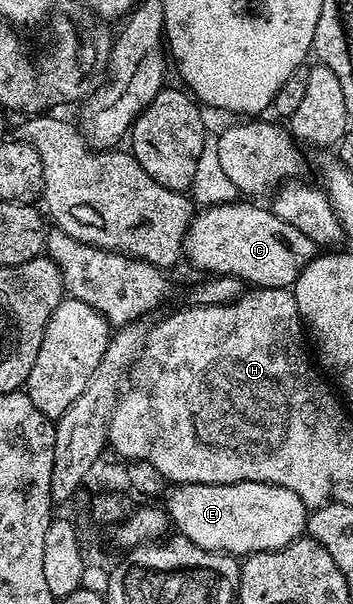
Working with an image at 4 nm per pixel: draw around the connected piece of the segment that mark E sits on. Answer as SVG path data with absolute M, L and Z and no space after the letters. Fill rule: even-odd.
M251 481L223 485L175 484L165 494L164 508L169 524L173 528L175 525L178 528L175 530L192 543L196 543L196 547L228 553L239 559L245 559L251 553L288 547L306 533L308 516L296 491L288 491L288 487Z

